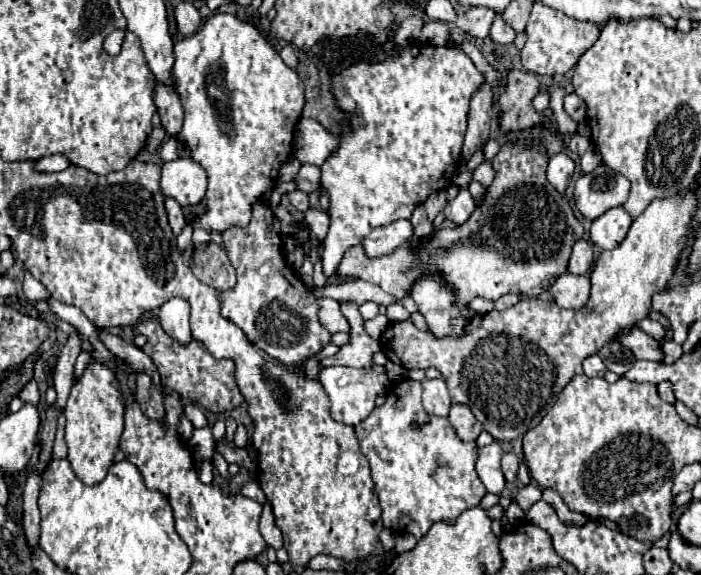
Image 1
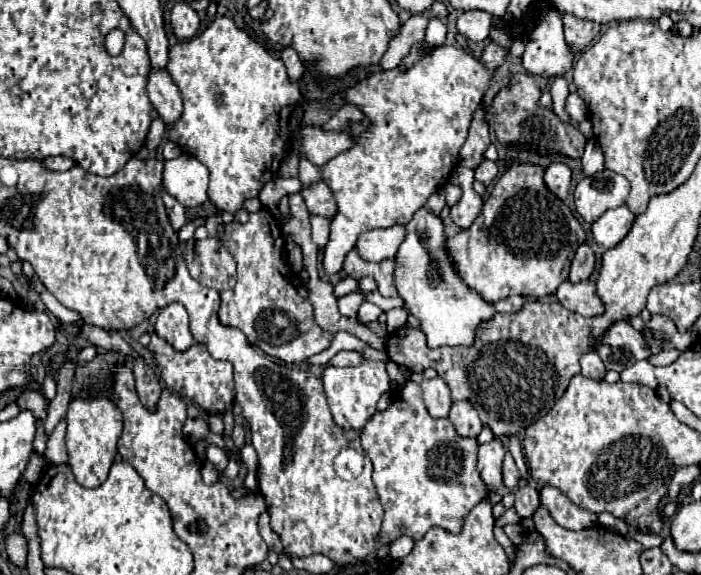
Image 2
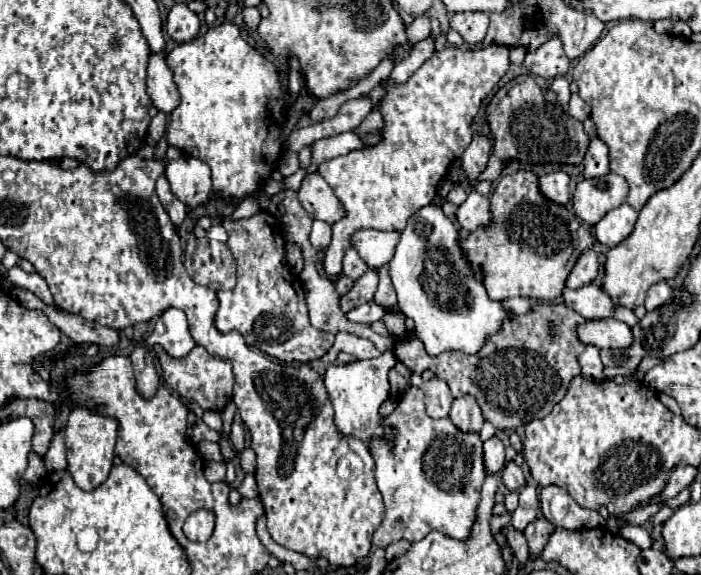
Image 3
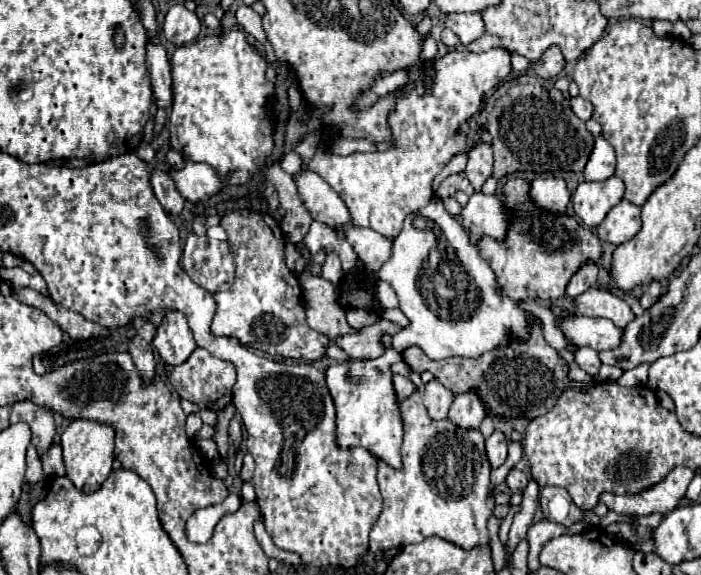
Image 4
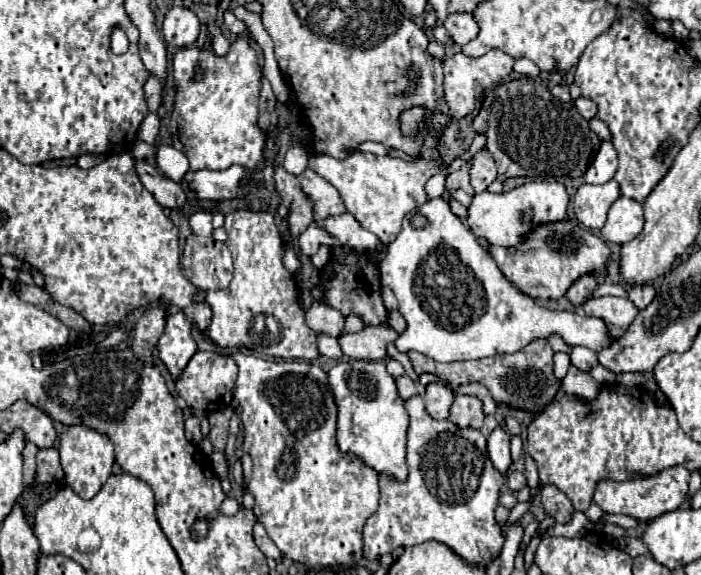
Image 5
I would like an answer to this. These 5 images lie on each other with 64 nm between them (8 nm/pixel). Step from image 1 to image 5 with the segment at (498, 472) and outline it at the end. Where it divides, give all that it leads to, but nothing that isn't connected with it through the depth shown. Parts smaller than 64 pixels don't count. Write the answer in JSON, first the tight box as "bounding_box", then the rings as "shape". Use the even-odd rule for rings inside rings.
{"bounding_box":[488,428,512,472],"shape":[[[496,428],[490,438],[488,438],[488,454],[492,464],[500,470],[506,472],[512,464],[512,456],[510,456],[510,432],[506,432],[504,428]]]}

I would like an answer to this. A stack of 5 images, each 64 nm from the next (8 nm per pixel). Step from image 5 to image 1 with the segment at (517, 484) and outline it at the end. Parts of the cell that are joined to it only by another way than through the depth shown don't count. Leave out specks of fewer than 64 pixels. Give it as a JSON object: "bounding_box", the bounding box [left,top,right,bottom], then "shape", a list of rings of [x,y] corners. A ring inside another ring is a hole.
{"bounding_box":[502,452,518,484],"shape":[[[506,452],[502,456],[502,470],[504,470],[506,482],[512,484],[516,480],[516,474],[518,474],[518,458],[514,452]]]}

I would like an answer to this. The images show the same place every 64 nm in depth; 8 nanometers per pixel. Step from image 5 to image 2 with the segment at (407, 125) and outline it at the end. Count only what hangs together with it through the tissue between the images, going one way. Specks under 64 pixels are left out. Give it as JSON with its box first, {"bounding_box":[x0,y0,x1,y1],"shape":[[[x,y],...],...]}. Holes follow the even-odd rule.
{"bounding_box":[320,46,490,274],"shape":[[[436,46],[436,48],[432,48],[432,50],[430,50],[412,70],[408,70],[408,72],[400,72],[400,68],[394,68],[394,70],[388,70],[388,72],[380,72],[380,70],[378,70],[378,72],[370,74],[366,80],[362,80],[360,84],[356,84],[354,88],[348,88],[348,90],[346,90],[346,98],[344,98],[344,100],[346,100],[346,102],[352,102],[352,104],[356,104],[356,106],[360,106],[360,108],[364,110],[366,120],[370,122],[370,126],[368,126],[368,132],[364,132],[360,138],[356,138],[356,146],[354,146],[354,148],[350,148],[348,152],[338,154],[336,158],[332,158],[330,162],[326,162],[326,164],[320,168],[320,170],[322,170],[322,180],[330,186],[330,190],[334,192],[336,204],[338,204],[338,214],[336,214],[336,218],[332,220],[330,240],[328,240],[326,248],[324,248],[324,270],[326,270],[326,274],[338,274],[338,272],[342,270],[342,260],[344,260],[346,254],[354,248],[358,234],[368,232],[368,230],[374,230],[374,228],[390,228],[390,226],[394,226],[394,224],[406,226],[408,220],[412,220],[414,212],[416,212],[418,208],[422,208],[422,206],[426,204],[426,200],[428,200],[438,188],[442,188],[442,186],[446,184],[450,172],[452,172],[452,170],[456,168],[456,164],[458,164],[460,148],[464,146],[464,142],[466,142],[466,138],[468,138],[468,128],[470,128],[472,116],[474,116],[474,112],[478,110],[478,106],[480,106],[480,102],[482,102],[482,98],[484,98],[484,94],[486,94],[488,88],[490,88],[488,46],[486,46],[486,50],[484,50],[480,56],[472,56],[472,54],[468,54],[468,52],[466,52],[464,48],[460,48],[460,46]]]}

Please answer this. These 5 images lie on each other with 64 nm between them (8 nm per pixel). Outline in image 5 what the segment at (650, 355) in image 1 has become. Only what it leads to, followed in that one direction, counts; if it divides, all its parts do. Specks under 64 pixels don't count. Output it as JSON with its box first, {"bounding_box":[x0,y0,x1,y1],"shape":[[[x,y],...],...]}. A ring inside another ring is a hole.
{"bounding_box":[380,198,612,362],"shape":[[[444,198],[428,200],[426,204],[410,210],[402,222],[402,232],[392,244],[388,244],[386,254],[380,262],[382,284],[388,286],[396,300],[398,310],[406,318],[406,330],[396,338],[394,346],[400,352],[416,350],[436,362],[458,362],[458,360],[478,360],[496,354],[512,354],[528,346],[538,338],[550,338],[558,334],[570,348],[586,346],[590,350],[602,350],[612,344],[606,334],[606,326],[600,318],[580,316],[574,312],[560,312],[536,304],[534,298],[522,294],[506,276],[500,272],[492,260],[486,246],[482,246],[470,228],[450,210],[450,204]],[[436,274],[442,274],[452,280],[452,286],[444,288],[438,284]]]}

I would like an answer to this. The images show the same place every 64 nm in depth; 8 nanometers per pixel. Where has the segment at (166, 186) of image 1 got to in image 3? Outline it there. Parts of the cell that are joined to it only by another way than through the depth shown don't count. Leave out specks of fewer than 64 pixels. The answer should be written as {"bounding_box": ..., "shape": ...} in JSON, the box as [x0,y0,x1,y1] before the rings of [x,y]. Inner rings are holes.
{"bounding_box":[166,156,212,206],"shape":[[[182,156],[166,164],[166,178],[172,192],[186,206],[200,206],[212,194],[212,174],[202,160]]]}

